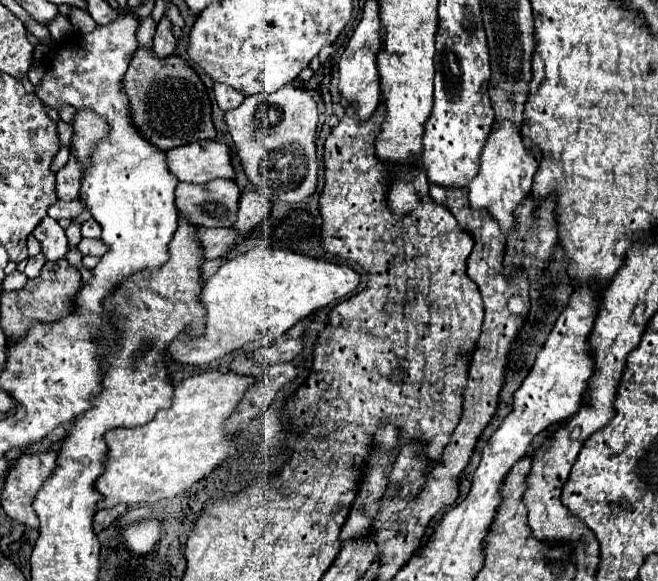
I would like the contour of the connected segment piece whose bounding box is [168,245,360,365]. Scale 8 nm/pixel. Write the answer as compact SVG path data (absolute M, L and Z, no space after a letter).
M254 247L234 259L224 261L224 265L204 283L202 291L202 303L208 311L206 315L206 333L202 337L176 337L170 343L168 353L172 359L180 361L182 365L208 365L214 359L220 359L240 347L244 347L250 341L276 341L280 339L288 329L292 329L298 321L306 319L310 313L330 305L336 299L346 297L352 293L360 283L360 273L354 271L348 265L340 265L326 259L314 259L302 253L294 253L288 249L278 247Z

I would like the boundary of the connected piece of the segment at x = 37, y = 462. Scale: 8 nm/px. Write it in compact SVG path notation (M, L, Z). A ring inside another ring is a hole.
M56 453L22 455L8 471L2 491L2 509L18 523L38 527L38 517L32 509L32 497L56 467Z

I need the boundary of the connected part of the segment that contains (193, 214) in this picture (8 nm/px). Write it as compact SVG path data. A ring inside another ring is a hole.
M214 179L206 185L180 183L176 189L176 207L194 225L200 227L232 227L240 189L230 179Z

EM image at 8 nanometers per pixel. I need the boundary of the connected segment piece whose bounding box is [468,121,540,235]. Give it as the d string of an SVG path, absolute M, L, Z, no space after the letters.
M494 121L492 133L488 135L488 141L484 143L482 157L480 157L480 173L472 179L470 189L470 205L474 209L488 209L490 215L500 223L502 231L508 235L516 219L512 211L524 201L524 197L532 191L532 177L536 173L536 167L540 163L540 151L534 147L526 149L520 139L520 129L512 125L512 121Z

